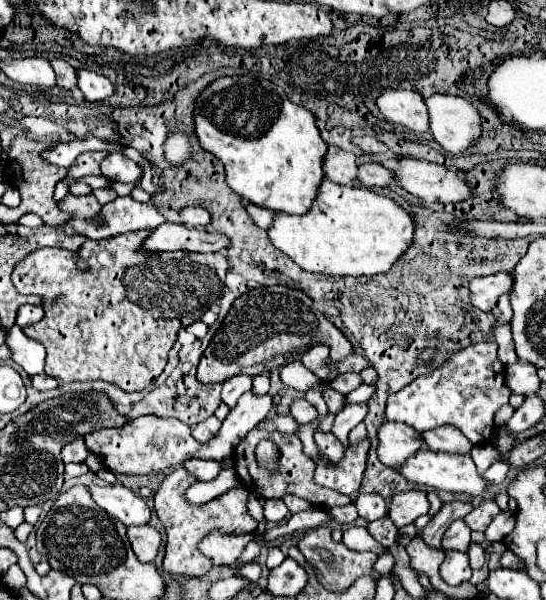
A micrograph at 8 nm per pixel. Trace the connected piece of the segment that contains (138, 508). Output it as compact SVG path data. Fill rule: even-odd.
M90 485L94 503L106 509L110 517L118 517L124 525L146 525L150 521L150 509L132 489L124 485Z

